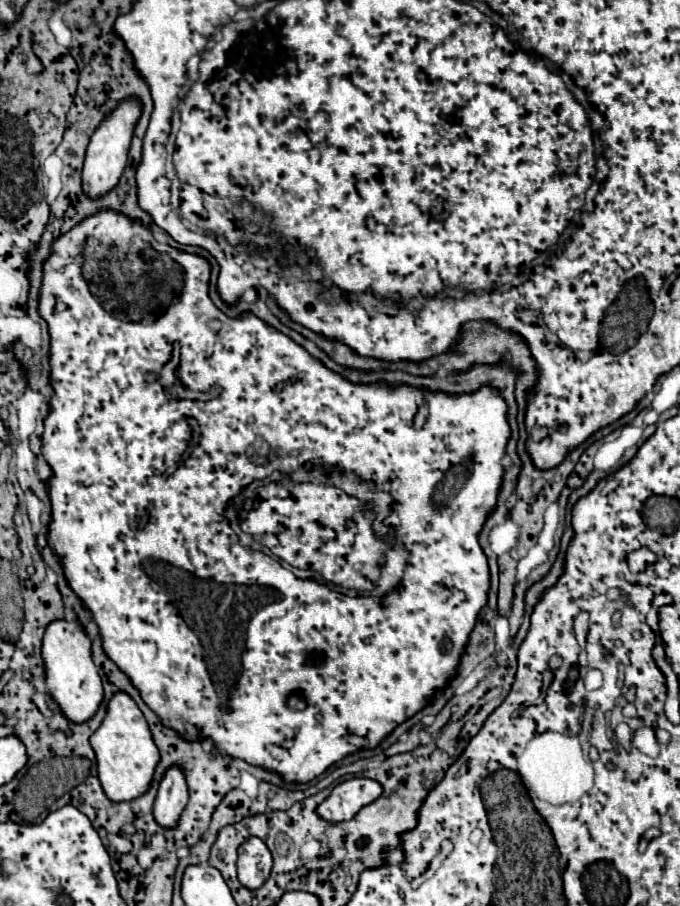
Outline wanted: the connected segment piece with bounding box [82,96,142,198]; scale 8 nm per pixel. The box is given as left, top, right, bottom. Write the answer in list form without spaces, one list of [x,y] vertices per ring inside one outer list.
[[[128,96],[112,110],[112,114],[108,114],[100,122],[100,126],[92,134],[90,144],[88,144],[88,152],[86,152],[84,170],[82,170],[84,192],[88,192],[90,198],[98,198],[118,184],[118,178],[122,176],[126,162],[128,162],[128,148],[130,148],[132,134],[134,134],[134,128],[136,128],[136,122],[140,120],[140,116],[142,116],[140,100],[136,96]]]

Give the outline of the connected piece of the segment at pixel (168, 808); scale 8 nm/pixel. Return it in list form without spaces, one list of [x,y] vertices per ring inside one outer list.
[[[170,768],[158,788],[158,796],[154,800],[154,820],[162,828],[176,828],[182,810],[188,802],[188,786],[184,774],[178,768]]]

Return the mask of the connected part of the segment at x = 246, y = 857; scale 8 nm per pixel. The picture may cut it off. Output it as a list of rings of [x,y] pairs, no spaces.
[[[248,838],[238,850],[238,880],[248,890],[260,888],[272,868],[272,854],[260,838]]]

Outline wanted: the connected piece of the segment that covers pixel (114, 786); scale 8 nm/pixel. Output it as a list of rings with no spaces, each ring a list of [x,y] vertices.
[[[114,694],[102,726],[90,736],[90,744],[96,752],[98,778],[112,802],[130,802],[148,792],[154,770],[160,762],[160,752],[152,740],[146,718],[128,694]]]

